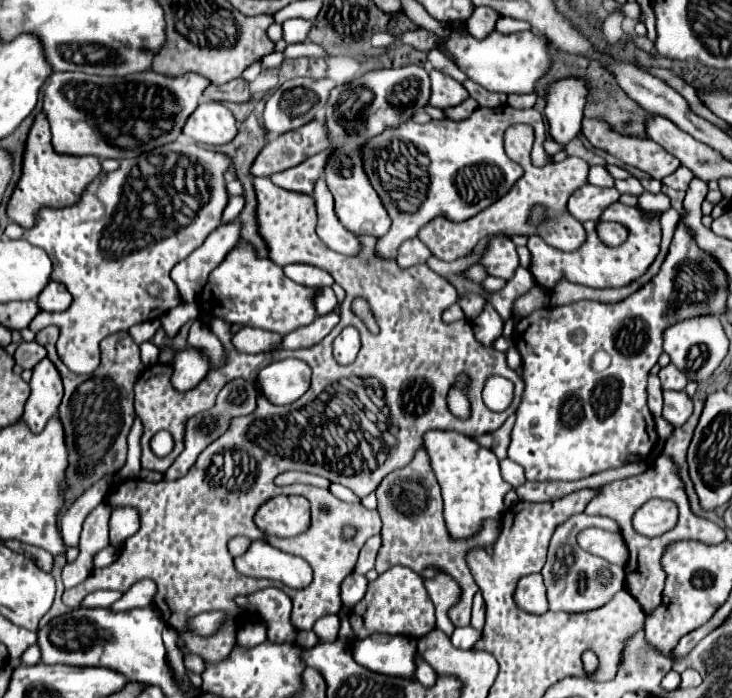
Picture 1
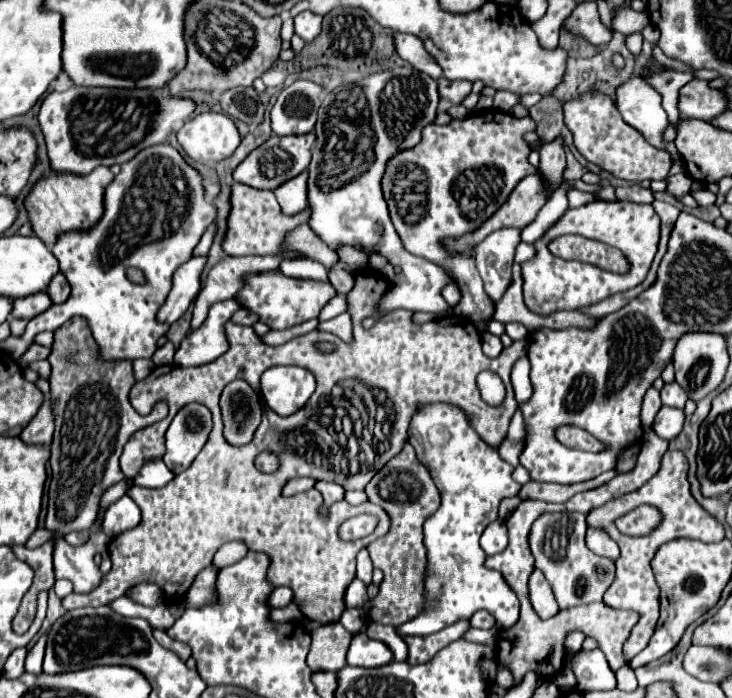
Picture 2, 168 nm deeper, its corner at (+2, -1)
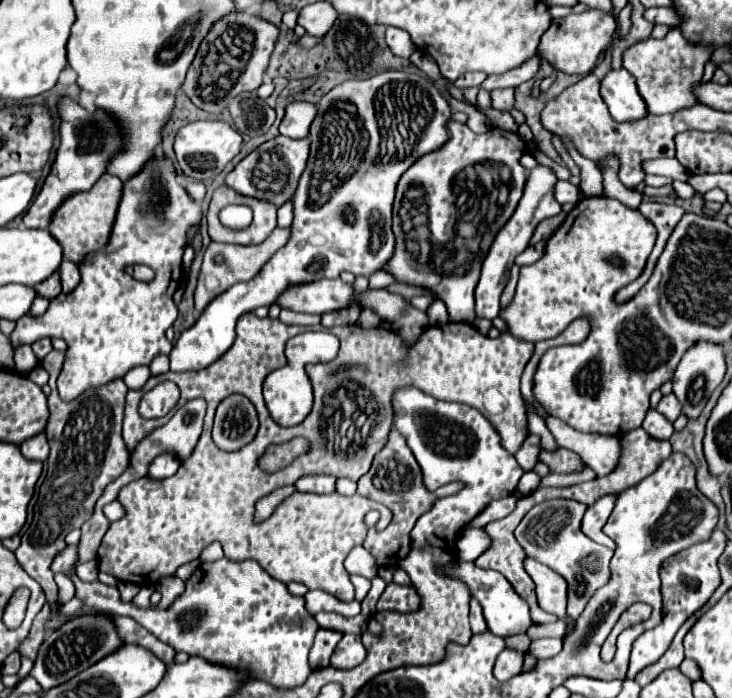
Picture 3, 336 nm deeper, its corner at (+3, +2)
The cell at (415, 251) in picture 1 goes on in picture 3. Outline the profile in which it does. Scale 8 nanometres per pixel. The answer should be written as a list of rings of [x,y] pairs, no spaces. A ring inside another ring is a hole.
[[[549,167],[531,169],[531,173],[527,177],[527,183],[525,183],[523,199],[519,201],[519,207],[515,209],[509,223],[497,233],[497,237],[495,237],[495,241],[493,241],[485,261],[483,261],[479,287],[475,289],[475,311],[477,311],[479,317],[493,319],[493,317],[499,315],[499,297],[501,297],[501,291],[507,285],[509,271],[511,271],[511,265],[515,263],[515,257],[529,245],[529,239],[533,237],[533,233],[535,233],[535,229],[541,221],[561,213],[561,205],[555,203],[555,197],[553,197],[555,181],[557,181],[557,177],[553,175],[553,171]]]

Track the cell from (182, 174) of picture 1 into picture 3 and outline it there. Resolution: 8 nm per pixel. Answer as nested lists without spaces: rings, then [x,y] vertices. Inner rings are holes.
[[[155,157],[147,167],[129,179],[123,189],[123,199],[117,211],[117,221],[111,231],[109,245],[99,251],[99,255],[91,253],[81,265],[81,283],[69,293],[57,295],[49,309],[43,315],[23,315],[17,319],[17,327],[11,333],[11,345],[21,343],[35,343],[43,337],[61,337],[67,341],[69,349],[65,353],[65,365],[57,379],[59,393],[75,393],[75,395],[59,395],[63,401],[73,401],[81,397],[83,391],[91,387],[101,387],[113,379],[125,377],[125,373],[139,365],[151,365],[151,361],[157,355],[169,355],[173,345],[167,341],[165,331],[173,325],[177,319],[177,305],[173,303],[173,293],[179,287],[179,281],[183,279],[183,267],[181,257],[183,249],[187,245],[187,231],[201,221],[201,207],[185,193],[185,189],[177,183],[175,171],[171,167],[171,161],[165,157]],[[155,207],[159,209],[159,217],[155,217]],[[153,227],[159,227],[157,231]],[[143,263],[151,265],[155,271],[155,279],[151,283],[141,283],[133,279],[125,269],[129,265]]]

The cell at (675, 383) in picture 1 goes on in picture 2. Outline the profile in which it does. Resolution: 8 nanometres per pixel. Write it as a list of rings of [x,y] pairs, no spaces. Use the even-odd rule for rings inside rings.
[[[678,382],[664,384],[664,388],[660,390],[660,394],[662,394],[662,404],[666,404],[666,406],[684,408],[684,402],[688,400],[688,396],[684,394],[684,390],[680,390]]]

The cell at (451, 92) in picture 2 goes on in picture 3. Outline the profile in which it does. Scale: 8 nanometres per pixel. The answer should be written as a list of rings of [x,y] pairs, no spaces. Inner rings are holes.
[[[467,73],[467,75],[459,77],[459,79],[455,81],[455,85],[457,85],[459,89],[465,89],[465,87],[479,87],[479,85],[485,81],[485,77],[487,77],[487,75],[483,75],[483,73]]]

